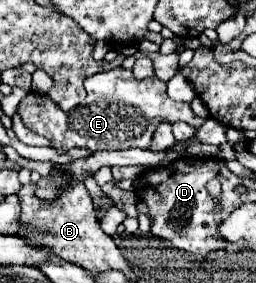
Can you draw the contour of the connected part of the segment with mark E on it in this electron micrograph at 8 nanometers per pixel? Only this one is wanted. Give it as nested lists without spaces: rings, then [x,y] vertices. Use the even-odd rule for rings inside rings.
[[[111,69],[87,77],[87,99],[73,111],[61,111],[47,95],[29,93],[19,103],[19,113],[31,131],[47,137],[51,147],[59,153],[81,147],[89,151],[117,151],[117,149],[147,149],[159,123],[185,121],[201,127],[203,121],[191,111],[189,103],[179,103],[167,97],[165,83],[157,77],[135,79],[129,69]]]

